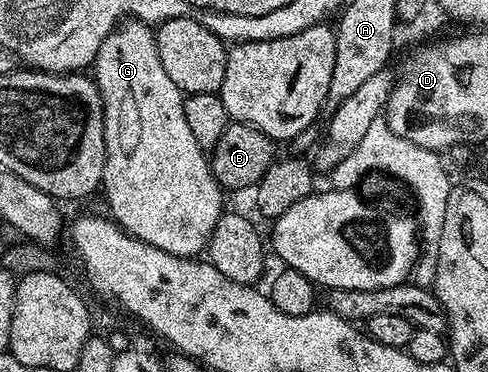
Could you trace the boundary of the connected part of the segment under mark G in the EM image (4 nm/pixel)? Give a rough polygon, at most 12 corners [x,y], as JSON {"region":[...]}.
{"region":[[120,22],[93,77],[101,190],[128,234],[202,255],[225,190],[155,30]]}

